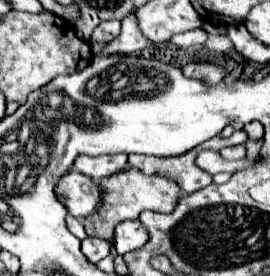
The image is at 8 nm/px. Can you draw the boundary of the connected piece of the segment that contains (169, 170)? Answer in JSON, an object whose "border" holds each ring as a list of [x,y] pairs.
{"border":[[[189,151],[185,155],[173,157],[173,159],[157,159],[157,157],[145,157],[145,155],[129,155],[129,165],[139,169],[145,175],[163,175],[171,177],[183,191],[193,193],[197,189],[203,189],[211,183],[211,175],[201,171],[195,165],[197,151]]]}

